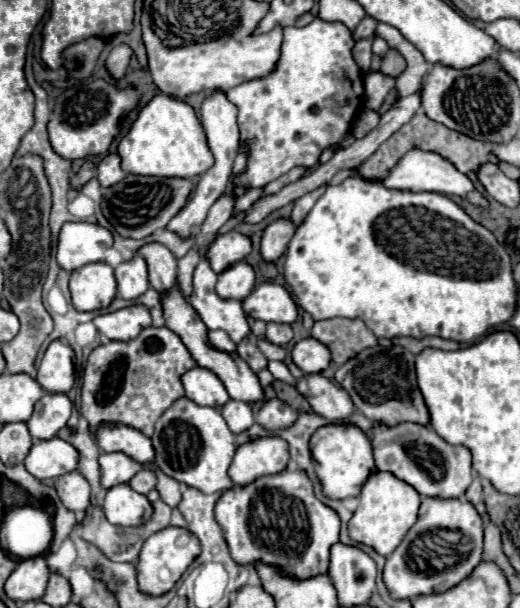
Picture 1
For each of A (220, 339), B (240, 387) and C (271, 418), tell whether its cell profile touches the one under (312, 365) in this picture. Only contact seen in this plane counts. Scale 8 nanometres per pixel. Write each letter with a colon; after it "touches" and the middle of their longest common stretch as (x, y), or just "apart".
A: apart
B: apart
C: apart

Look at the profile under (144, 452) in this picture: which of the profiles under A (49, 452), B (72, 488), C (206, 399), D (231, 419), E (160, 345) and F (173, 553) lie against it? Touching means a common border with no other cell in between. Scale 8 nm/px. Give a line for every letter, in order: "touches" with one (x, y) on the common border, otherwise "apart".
A: apart
B: apart
C: apart
D: apart
E: touches (125, 425)
F: apart

